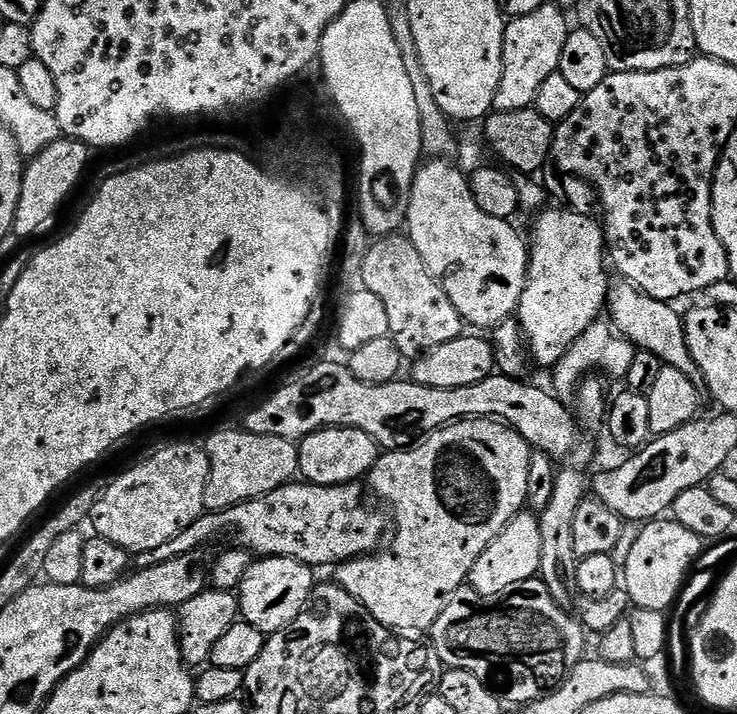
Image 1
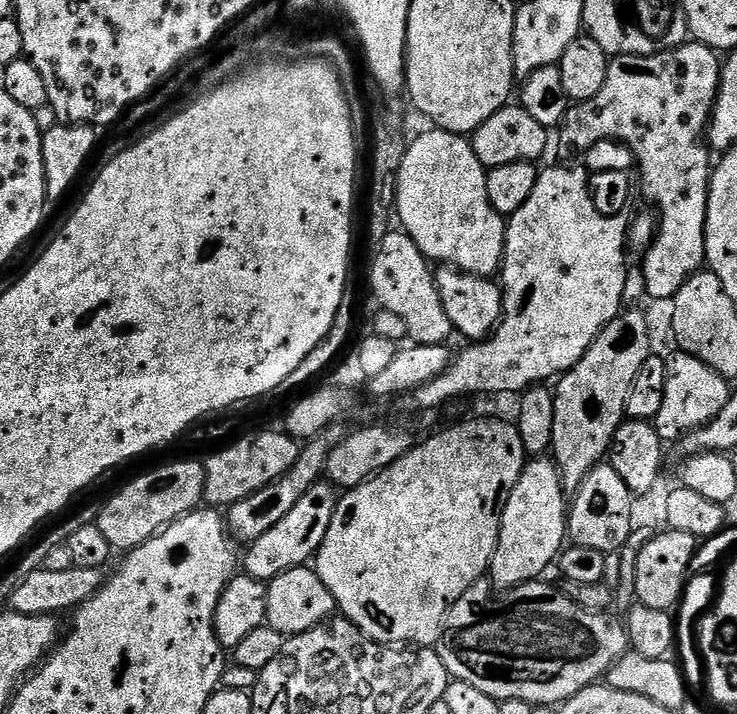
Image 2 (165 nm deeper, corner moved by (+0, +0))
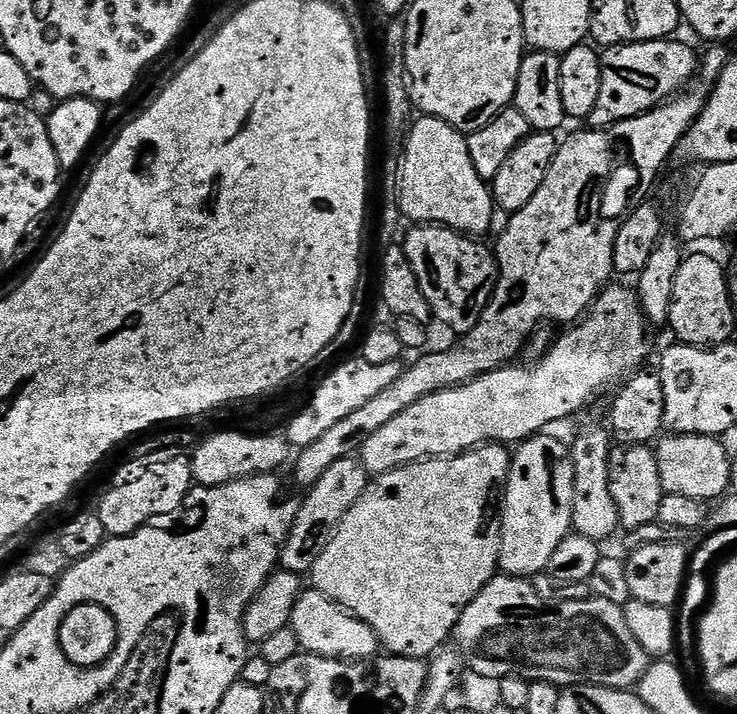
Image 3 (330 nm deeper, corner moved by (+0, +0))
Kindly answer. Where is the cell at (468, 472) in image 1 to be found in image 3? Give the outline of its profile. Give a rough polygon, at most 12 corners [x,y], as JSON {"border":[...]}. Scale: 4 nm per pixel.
{"border":[[502,444],[375,477],[311,587],[441,651],[500,567]]}

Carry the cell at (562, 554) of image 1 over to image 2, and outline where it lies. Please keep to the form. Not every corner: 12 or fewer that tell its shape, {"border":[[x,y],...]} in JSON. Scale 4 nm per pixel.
{"border":[[624,310],[555,381],[550,456],[567,495],[609,455],[649,354]]}

